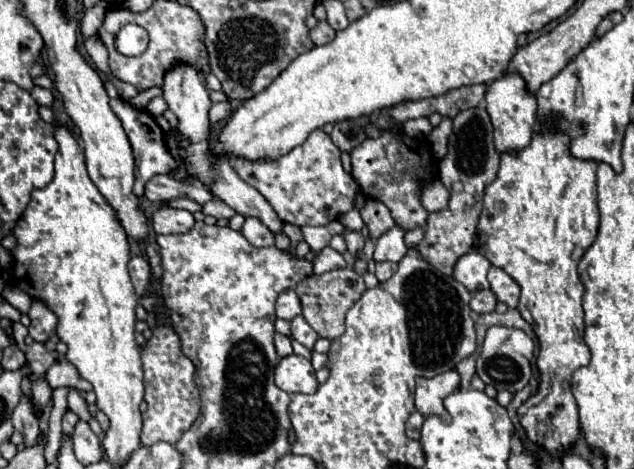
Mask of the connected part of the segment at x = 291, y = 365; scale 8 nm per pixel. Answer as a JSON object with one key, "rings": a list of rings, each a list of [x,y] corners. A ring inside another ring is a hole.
{"rings":[[[288,355],[276,367],[276,385],[286,393],[316,393],[318,381],[310,359]]]}

